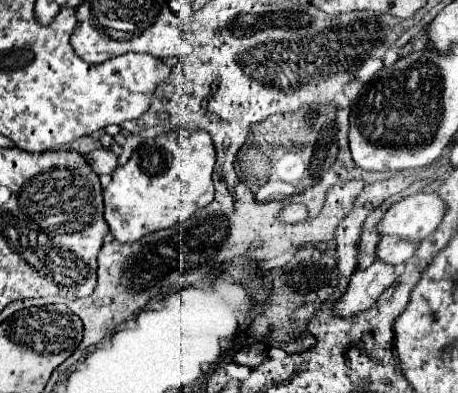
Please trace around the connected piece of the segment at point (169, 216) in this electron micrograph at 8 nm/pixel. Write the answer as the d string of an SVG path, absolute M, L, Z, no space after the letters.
M169 131L165 135L143 141L131 155L131 159L113 171L111 185L103 191L105 201L105 221L111 229L113 239L119 243L135 243L145 235L151 235L161 229L169 229L177 223L187 221L197 209L207 207L213 201L213 173L215 165L215 147L207 131Z

